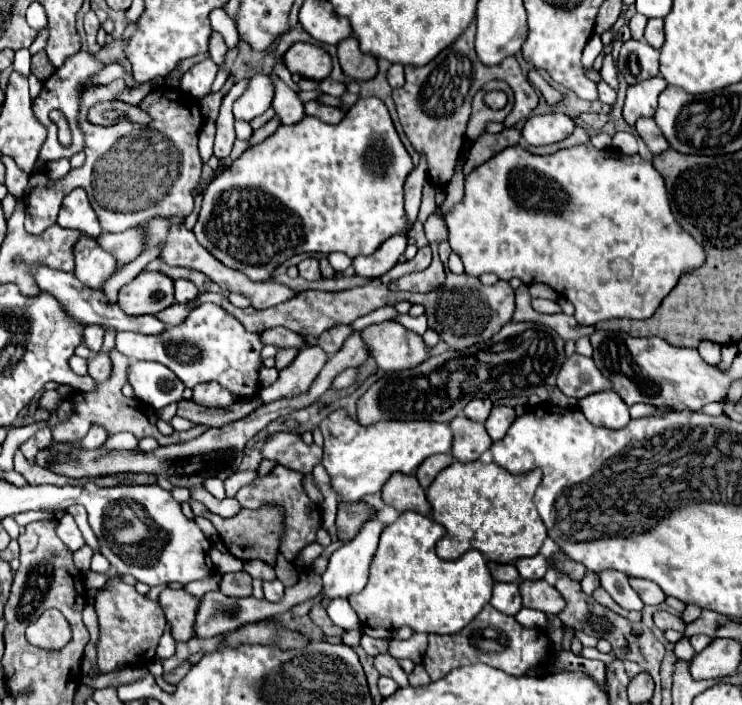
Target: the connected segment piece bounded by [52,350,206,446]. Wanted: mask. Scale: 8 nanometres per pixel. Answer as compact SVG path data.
M112 350L112 352L110 352L110 358L112 358L112 366L114 366L112 376L110 376L106 382L102 382L96 392L76 392L76 394L72 396L72 402L74 402L76 412L72 414L72 418L70 418L68 422L64 422L64 424L52 428L54 442L68 442L68 444L70 444L70 442L80 442L80 440L88 434L88 430L90 430L94 424L104 426L106 432L108 432L108 436L114 436L114 434L118 434L118 432L130 432L130 434L134 434L136 438L152 436L152 438L158 440L160 446L178 444L178 442L188 442L188 440L200 436L200 434L206 430L206 426L194 426L192 430L186 430L186 432L174 432L174 434L170 434L170 436L162 436L162 434L158 432L158 428L156 428L156 414L154 414L152 406L140 402L138 398L126 398L126 396L122 394L122 386L128 382L128 366L130 366L130 360L128 360L124 354L120 354L118 350Z

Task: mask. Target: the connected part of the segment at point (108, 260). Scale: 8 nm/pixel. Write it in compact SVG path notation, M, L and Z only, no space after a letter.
M82 236L74 246L76 270L74 274L90 288L102 288L102 282L108 280L116 270L116 260L112 254L102 250L98 242L90 236Z

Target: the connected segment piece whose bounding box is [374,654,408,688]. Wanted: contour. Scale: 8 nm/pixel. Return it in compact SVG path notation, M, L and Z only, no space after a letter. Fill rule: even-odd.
M380 654L380 656L376 656L376 658L374 658L374 666L376 666L376 670L378 670L382 676L388 676L388 678L396 680L398 686L402 686L402 688L408 686L408 676L406 676L406 672L404 672L402 666L398 664L398 660L392 658L390 654Z

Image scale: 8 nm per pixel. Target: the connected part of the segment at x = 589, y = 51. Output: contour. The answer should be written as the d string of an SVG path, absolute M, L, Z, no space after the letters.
M594 34L590 40L588 40L588 44L586 44L586 48L584 48L584 56L582 56L582 60L592 60L592 70L594 70L594 62L596 62L596 58L602 54L602 40L600 40L600 36L598 34Z

